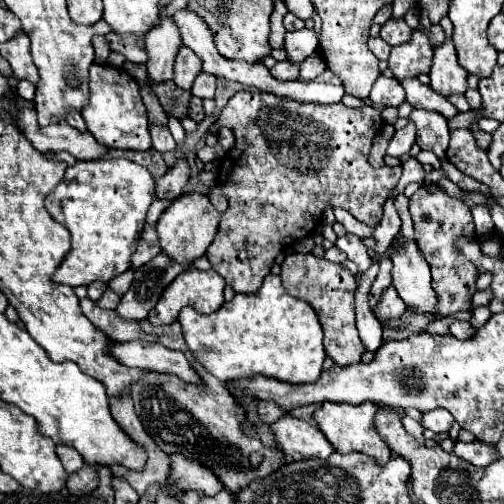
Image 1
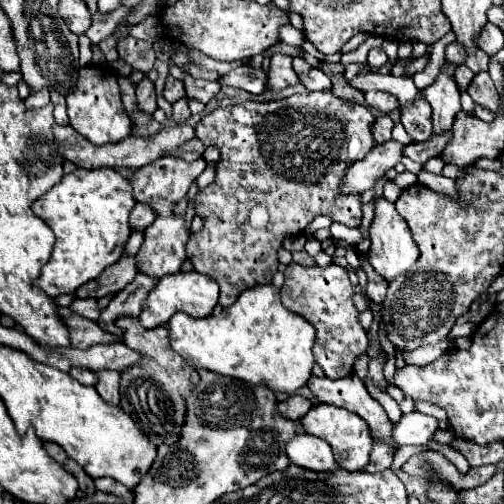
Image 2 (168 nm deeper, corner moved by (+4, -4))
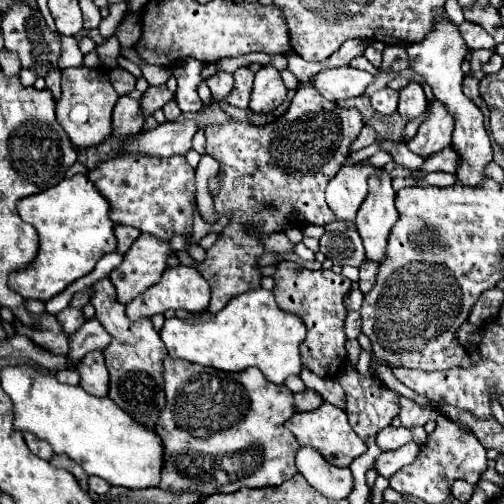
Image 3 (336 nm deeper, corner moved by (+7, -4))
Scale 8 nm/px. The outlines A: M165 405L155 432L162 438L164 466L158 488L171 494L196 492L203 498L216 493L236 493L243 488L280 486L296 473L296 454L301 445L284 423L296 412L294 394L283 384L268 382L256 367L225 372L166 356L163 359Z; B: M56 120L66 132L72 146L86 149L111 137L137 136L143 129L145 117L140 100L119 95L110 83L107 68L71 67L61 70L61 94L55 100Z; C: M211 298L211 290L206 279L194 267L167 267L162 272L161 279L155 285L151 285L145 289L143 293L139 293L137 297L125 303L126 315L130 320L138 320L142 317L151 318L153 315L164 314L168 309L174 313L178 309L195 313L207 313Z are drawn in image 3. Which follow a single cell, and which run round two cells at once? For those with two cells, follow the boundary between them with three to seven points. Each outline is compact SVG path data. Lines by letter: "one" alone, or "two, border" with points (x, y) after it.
A: one
B: two, border (120, 95), (111, 110), (111, 135)
C: one

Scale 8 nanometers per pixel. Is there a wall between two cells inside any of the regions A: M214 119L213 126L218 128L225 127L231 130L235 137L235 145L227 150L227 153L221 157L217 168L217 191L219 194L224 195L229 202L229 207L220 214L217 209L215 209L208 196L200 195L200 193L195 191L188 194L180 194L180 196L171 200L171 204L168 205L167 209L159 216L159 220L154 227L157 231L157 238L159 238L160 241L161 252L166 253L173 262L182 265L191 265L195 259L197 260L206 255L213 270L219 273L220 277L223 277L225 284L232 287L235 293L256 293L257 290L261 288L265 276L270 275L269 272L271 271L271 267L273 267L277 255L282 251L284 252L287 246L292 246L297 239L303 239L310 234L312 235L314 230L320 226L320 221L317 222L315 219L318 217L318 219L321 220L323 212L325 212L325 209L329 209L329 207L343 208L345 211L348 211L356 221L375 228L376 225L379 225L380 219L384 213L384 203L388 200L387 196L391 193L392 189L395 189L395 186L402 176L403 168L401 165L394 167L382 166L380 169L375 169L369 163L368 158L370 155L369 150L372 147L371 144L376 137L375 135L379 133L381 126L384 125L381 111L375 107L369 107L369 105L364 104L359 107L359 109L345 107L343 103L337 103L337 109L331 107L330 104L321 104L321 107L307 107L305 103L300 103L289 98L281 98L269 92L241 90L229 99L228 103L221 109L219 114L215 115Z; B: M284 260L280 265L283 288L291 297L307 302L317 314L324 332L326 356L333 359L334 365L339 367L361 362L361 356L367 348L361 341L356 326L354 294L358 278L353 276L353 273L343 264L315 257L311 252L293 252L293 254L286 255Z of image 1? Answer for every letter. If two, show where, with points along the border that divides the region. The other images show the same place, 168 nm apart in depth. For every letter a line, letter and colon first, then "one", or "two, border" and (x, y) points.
A: two, border (220, 214), (214, 237), (206, 247), (206, 254)
B: one

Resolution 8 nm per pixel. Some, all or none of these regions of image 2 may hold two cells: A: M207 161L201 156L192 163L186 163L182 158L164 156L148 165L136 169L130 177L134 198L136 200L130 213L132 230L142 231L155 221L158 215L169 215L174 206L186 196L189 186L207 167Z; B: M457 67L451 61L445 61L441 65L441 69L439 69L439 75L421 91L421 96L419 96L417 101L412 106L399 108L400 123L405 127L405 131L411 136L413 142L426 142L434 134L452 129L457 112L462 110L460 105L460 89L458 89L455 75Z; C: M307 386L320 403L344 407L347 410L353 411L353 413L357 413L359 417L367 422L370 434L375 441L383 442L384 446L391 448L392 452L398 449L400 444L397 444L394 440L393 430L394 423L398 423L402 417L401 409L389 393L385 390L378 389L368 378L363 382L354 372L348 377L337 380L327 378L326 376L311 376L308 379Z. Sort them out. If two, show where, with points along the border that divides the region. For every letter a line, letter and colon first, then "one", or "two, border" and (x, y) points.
A: two, border (136, 202), (148, 202), (158, 214)
B: two, border (421, 94), (431, 109), (431, 125), (434, 133)
C: two, border (364, 382), (363, 384), (369, 393), (394, 422)

